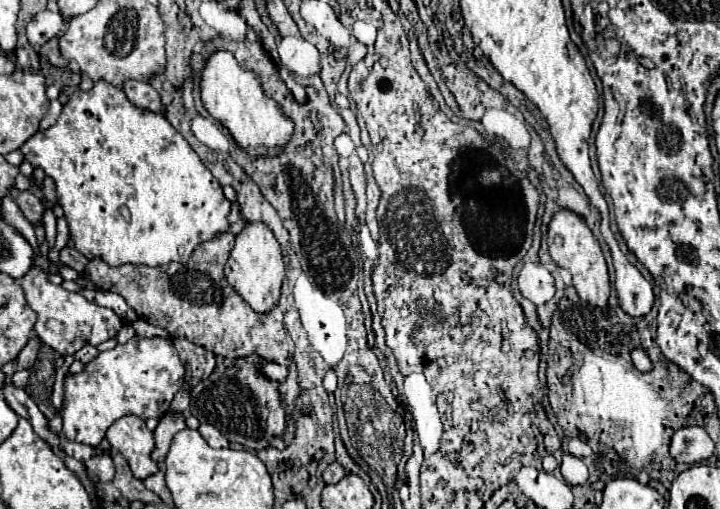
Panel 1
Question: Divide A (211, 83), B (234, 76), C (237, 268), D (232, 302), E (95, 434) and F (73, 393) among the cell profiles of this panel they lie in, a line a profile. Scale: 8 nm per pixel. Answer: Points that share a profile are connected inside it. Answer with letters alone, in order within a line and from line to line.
A B
C
D
E F

